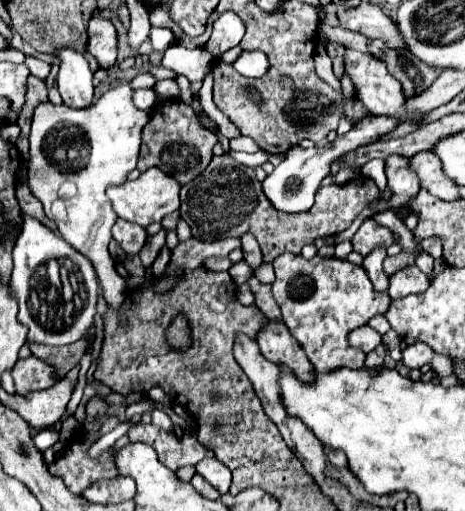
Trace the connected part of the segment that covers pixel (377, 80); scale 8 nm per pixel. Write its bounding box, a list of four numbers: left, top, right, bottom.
[345,49,405,115]

